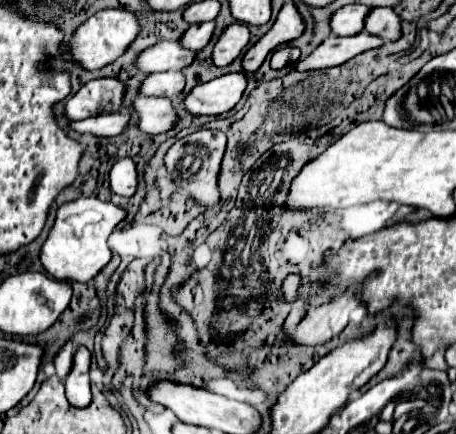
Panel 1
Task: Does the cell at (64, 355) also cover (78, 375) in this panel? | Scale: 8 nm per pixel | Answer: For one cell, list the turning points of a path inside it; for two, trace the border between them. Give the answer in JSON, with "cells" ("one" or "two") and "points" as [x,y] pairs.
{"cells":"two","points":[[63,381],[65,380],[65,377],[68,375],[69,369],[71,369],[71,365],[73,362],[73,353],[75,353],[77,347]]}

